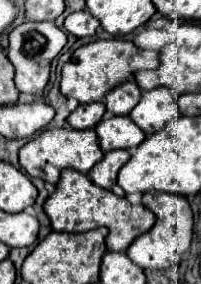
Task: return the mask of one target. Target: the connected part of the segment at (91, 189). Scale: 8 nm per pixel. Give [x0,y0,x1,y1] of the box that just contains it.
[44,170,156,252]

